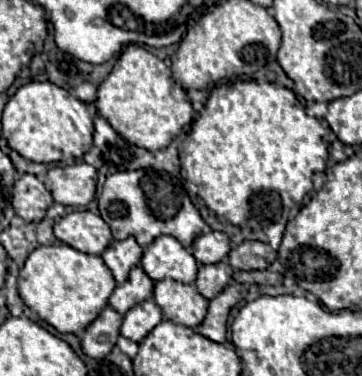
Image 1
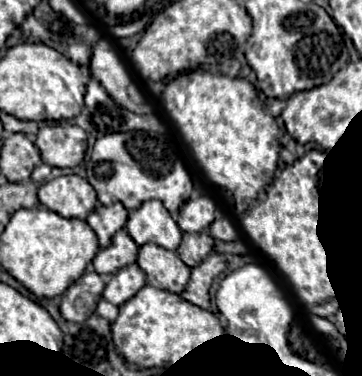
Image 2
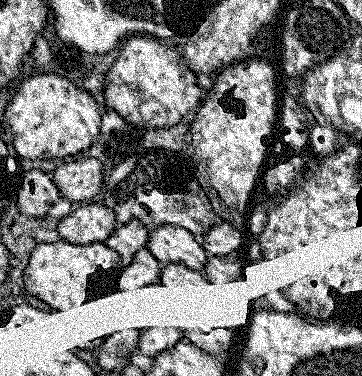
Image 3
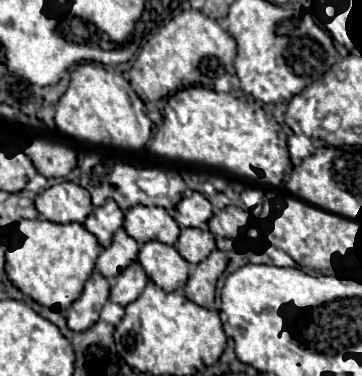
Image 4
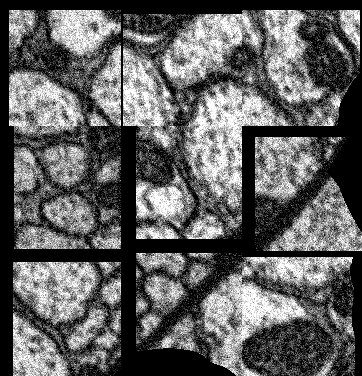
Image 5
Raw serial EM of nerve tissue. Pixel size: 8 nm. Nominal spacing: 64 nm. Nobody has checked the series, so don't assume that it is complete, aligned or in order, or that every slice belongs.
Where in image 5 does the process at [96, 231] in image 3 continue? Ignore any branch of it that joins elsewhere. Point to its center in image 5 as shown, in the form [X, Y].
[72, 214]

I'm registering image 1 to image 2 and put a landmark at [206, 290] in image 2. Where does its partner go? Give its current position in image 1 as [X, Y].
[222, 323]

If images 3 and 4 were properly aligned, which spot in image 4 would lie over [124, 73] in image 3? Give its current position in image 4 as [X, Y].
[75, 101]

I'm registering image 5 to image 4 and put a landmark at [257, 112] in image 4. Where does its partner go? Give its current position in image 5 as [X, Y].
[280, 114]

